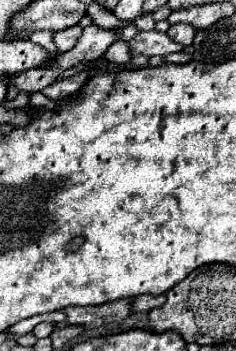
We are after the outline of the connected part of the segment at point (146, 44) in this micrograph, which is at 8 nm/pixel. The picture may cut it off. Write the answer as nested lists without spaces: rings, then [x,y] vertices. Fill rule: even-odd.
[[[140,31],[130,43],[130,51],[132,55],[168,55],[168,53],[176,53],[182,51],[184,47],[180,47],[180,43],[172,41],[166,37],[166,33],[158,33],[158,31]]]

